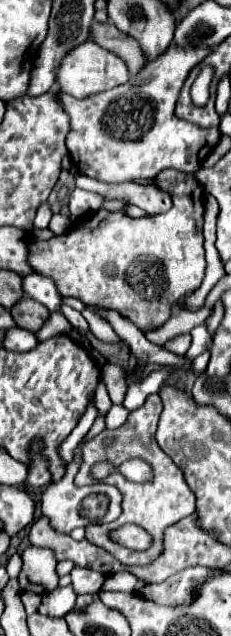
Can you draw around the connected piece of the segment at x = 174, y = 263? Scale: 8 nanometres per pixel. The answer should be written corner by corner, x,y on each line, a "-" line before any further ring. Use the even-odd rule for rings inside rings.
165,170
157,176
157,186
161,186
165,192
171,194
173,198
173,206
171,210
163,212
163,214
157,214
157,216
145,216
145,218
129,218
129,220
123,220
123,213
109,212
109,210
97,210
93,212
89,217
86,216
83,220
75,222
63,236
59,238
51,238
51,240
45,241
32,241
31,242
31,266
37,268
37,272
45,274
45,276
51,276
59,290
65,294
65,296
73,296
77,300
81,300
83,304
101,304
105,308
111,308
111,310
117,310
121,316
125,316
127,320
131,320
133,324
137,324
141,330
155,330
155,328
161,328
169,316
171,316
171,310
173,306
189,292
197,290
203,282
203,276
205,276
205,252
203,252
203,230
201,230
201,224
199,220
203,220
203,188
199,186
199,182
193,178
193,174
183,174
183,172
177,172
177,170
-
90,221
95,221
93,228
90,228

